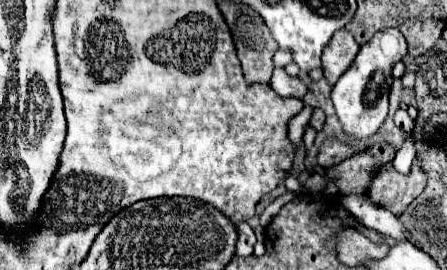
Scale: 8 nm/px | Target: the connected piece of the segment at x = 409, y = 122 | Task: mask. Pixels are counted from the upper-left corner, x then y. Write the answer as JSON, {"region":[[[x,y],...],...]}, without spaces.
{"region":[[[398,109],[394,115],[395,124],[404,129],[405,131],[410,131],[414,127],[413,119],[408,115],[406,110]]]}

